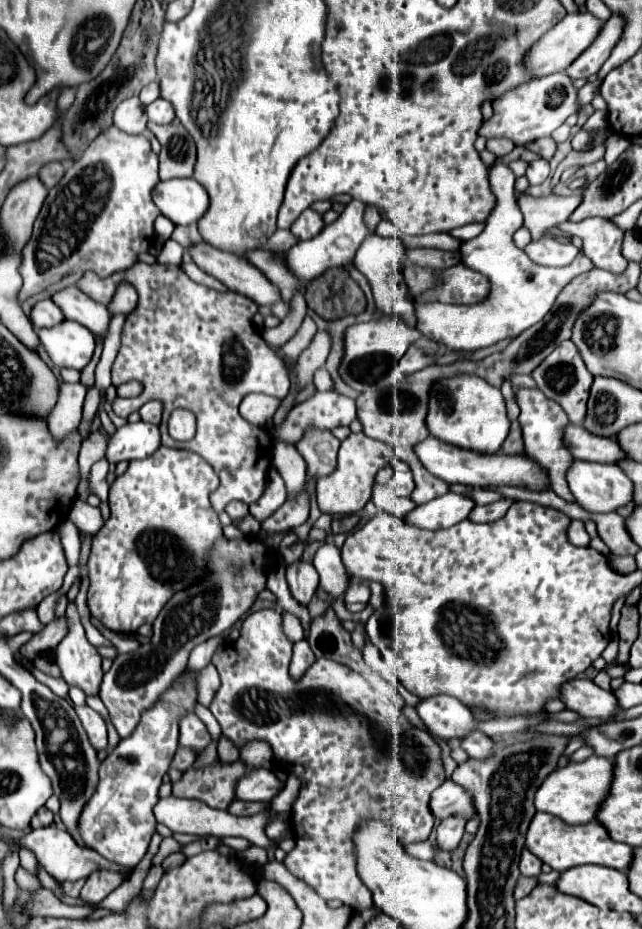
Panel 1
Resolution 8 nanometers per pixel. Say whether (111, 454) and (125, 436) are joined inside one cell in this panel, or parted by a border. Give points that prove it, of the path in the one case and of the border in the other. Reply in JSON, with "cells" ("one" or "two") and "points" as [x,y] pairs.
{"cells":"one","points":[[119,445]]}

